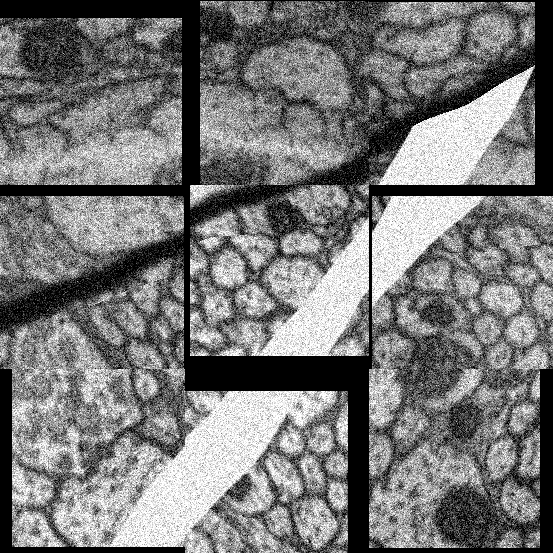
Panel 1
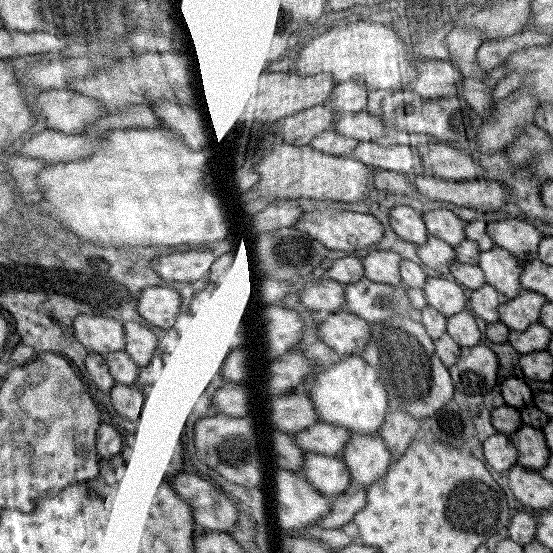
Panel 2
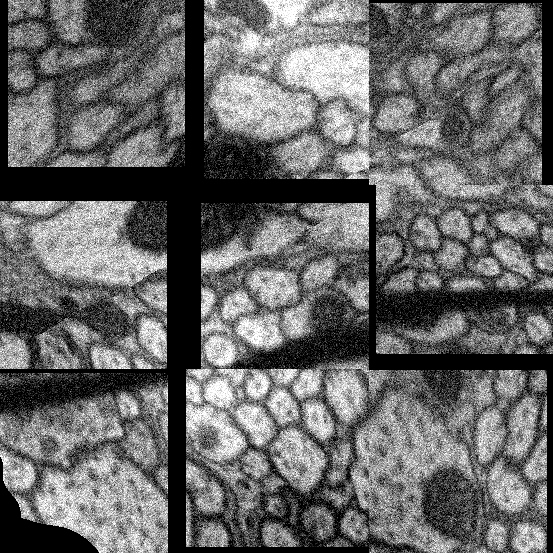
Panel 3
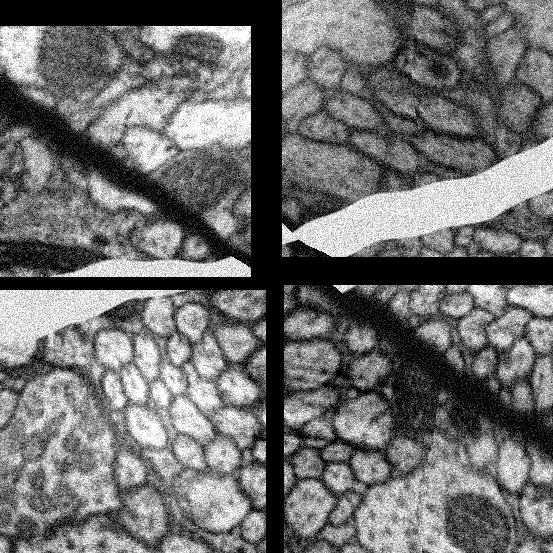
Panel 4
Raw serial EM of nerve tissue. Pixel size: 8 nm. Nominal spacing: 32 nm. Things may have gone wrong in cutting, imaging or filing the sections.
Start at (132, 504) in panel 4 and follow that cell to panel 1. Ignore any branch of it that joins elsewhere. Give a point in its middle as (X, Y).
(161, 423)

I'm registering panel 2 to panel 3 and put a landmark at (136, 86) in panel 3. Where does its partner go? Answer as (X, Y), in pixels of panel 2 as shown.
(115, 88)

